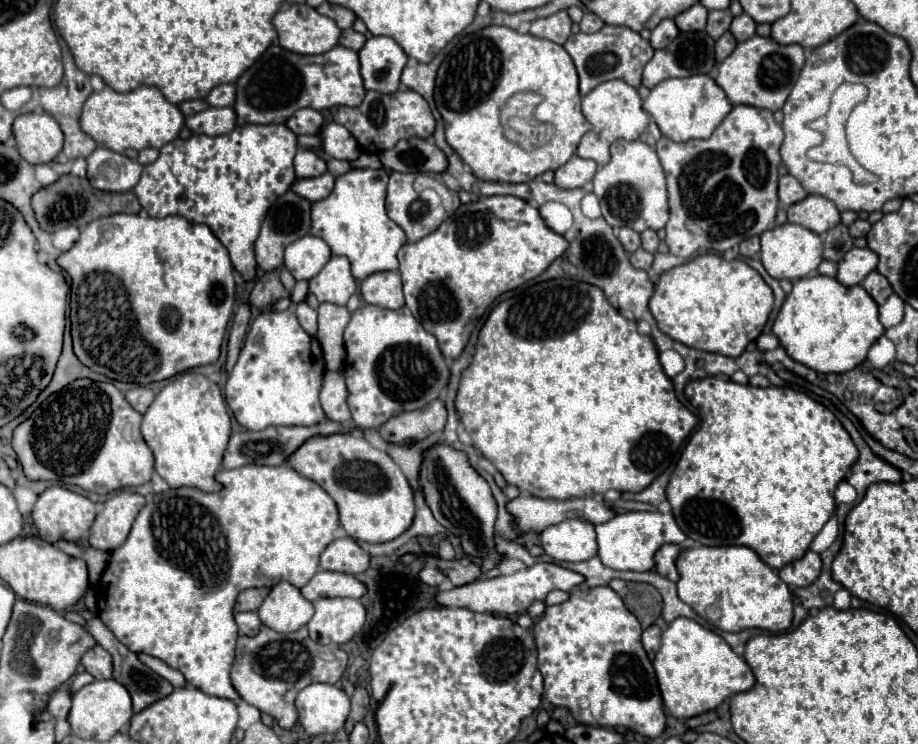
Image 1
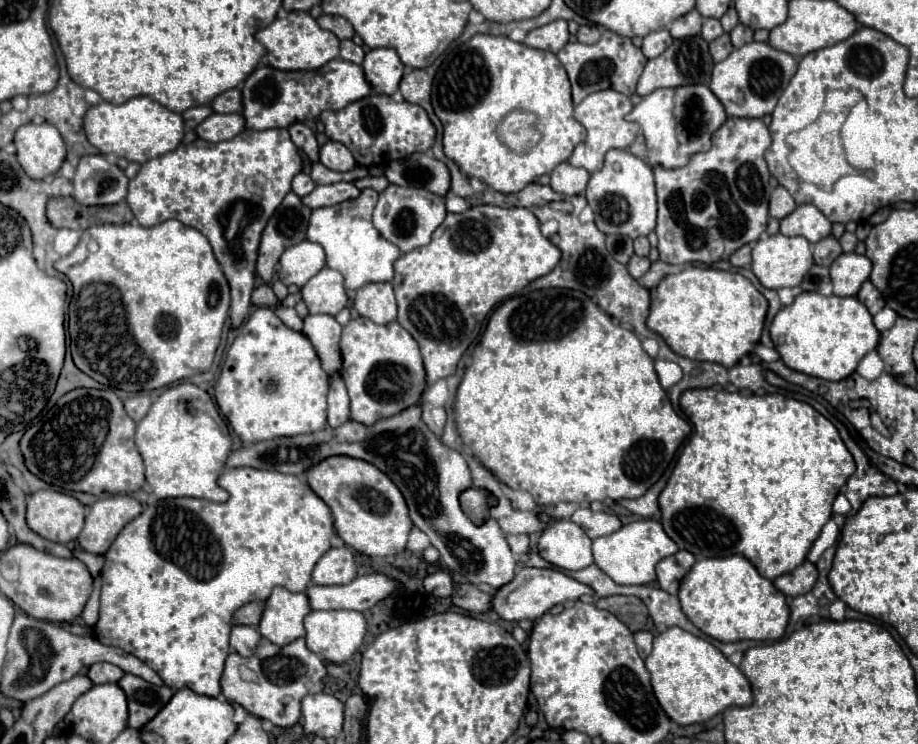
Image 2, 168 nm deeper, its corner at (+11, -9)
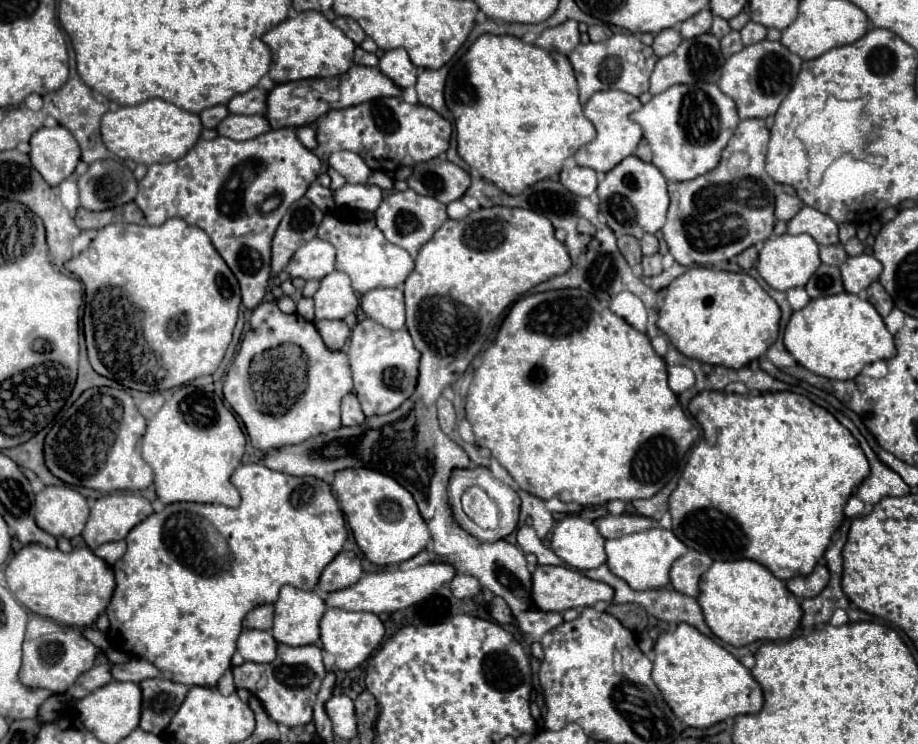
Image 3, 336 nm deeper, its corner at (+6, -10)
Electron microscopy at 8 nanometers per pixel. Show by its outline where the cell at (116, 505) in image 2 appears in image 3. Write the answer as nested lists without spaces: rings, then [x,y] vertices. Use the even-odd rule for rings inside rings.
[[[110,493],[94,503],[82,537],[90,549],[122,541],[150,513],[152,505],[146,497],[136,493]]]

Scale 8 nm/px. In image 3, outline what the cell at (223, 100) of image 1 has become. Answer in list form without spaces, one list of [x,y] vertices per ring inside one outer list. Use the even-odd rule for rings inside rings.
[[[252,87],[246,93],[240,93],[228,101],[230,113],[242,113],[242,115],[256,115],[266,111],[266,91],[260,87]]]

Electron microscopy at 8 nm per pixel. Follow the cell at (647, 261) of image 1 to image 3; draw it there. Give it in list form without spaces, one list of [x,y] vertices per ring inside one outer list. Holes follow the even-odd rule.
[[[650,255],[642,259],[642,269],[644,275],[660,275],[662,273],[662,255]]]

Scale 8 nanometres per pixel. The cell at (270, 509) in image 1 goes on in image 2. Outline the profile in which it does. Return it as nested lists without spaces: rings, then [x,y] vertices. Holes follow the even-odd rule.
[[[229,468],[219,476],[219,484],[231,494],[227,502],[207,502],[201,498],[169,498],[159,500],[153,506],[147,506],[137,518],[133,518],[115,538],[113,546],[105,554],[105,566],[101,570],[103,574],[103,586],[101,586],[101,610],[99,610],[99,622],[93,628],[95,638],[101,644],[117,646],[139,660],[143,660],[149,668],[153,668],[161,680],[173,688],[179,690],[183,686],[193,688],[197,694],[203,696],[217,696],[219,694],[219,680],[223,674],[223,662],[229,656],[229,630],[231,630],[231,616],[233,612],[243,606],[245,602],[253,600],[267,600],[273,586],[283,586],[291,592],[303,592],[307,590],[307,584],[311,580],[311,570],[317,564],[317,560],[331,548],[331,536],[333,530],[333,516],[329,506],[311,490],[307,480],[301,476],[287,476],[281,472],[269,472],[269,470],[257,470],[257,468]]]

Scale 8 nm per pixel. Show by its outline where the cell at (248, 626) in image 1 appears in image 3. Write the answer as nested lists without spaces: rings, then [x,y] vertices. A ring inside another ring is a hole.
[[[243,629],[237,640],[237,651],[246,661],[272,663],[276,655],[276,639],[270,631]]]

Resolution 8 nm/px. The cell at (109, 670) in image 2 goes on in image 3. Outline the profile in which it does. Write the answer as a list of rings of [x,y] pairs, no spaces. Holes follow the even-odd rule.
[[[134,657],[130,663],[112,665],[110,673],[116,681],[132,681],[132,683],[140,683],[142,679],[150,679],[150,677],[160,675],[160,671],[152,663],[138,659],[138,657]]]

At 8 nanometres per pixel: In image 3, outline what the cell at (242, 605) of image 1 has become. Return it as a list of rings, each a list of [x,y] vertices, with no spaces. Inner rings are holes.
[[[260,605],[244,617],[244,627],[268,631],[272,629],[272,619],[274,619],[274,605]]]

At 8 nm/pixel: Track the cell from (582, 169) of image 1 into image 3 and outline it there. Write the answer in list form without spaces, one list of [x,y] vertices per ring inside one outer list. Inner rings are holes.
[[[570,167],[570,169],[562,169],[560,173],[560,183],[574,195],[580,197],[590,197],[596,191],[598,185],[598,175],[596,171],[588,169],[588,167]]]

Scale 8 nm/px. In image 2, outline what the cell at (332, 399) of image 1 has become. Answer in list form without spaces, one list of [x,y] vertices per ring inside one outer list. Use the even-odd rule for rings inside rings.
[[[341,376],[331,378],[331,390],[329,390],[329,410],[327,420],[331,428],[337,428],[349,420],[349,396],[345,390],[345,382]]]

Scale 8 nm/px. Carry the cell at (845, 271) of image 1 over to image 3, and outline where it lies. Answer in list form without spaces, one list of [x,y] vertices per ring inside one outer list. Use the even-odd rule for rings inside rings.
[[[862,253],[856,257],[848,257],[846,263],[840,265],[840,273],[842,273],[844,291],[860,293],[878,279],[878,275],[882,273],[882,263],[878,263],[874,255]]]

